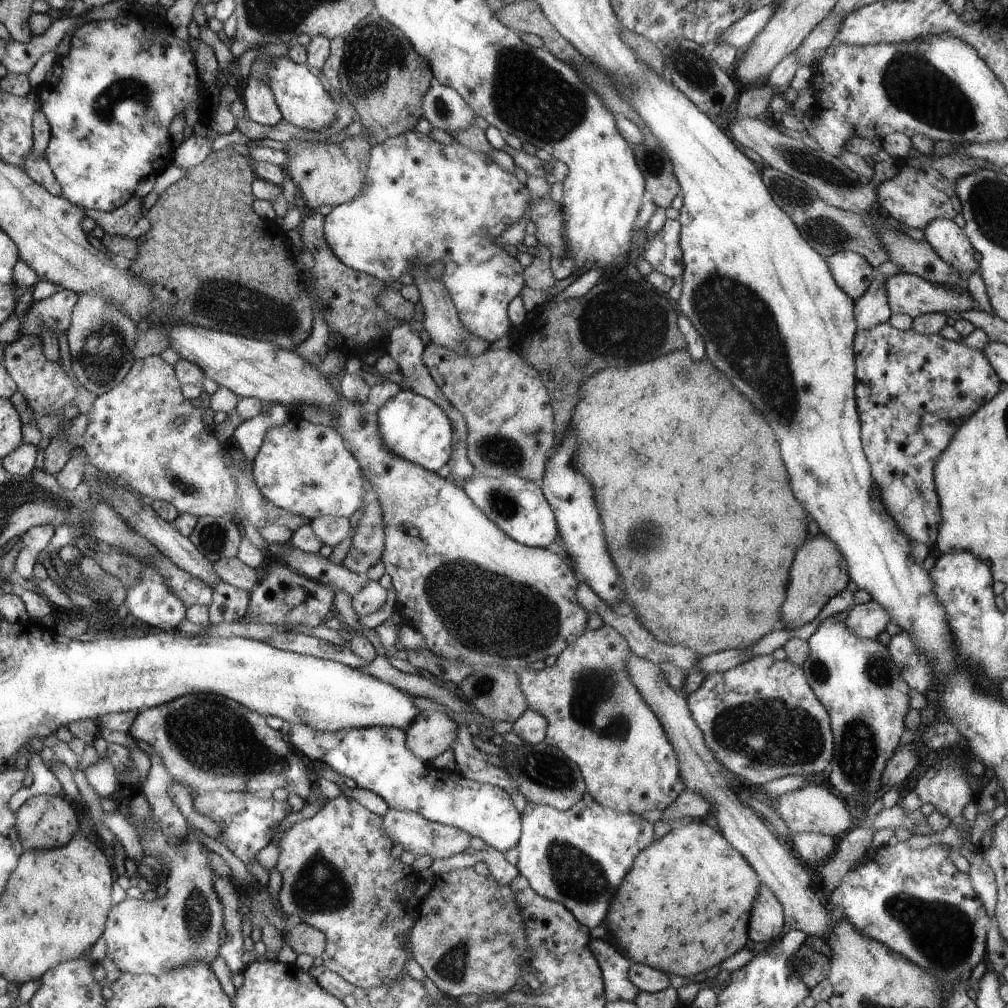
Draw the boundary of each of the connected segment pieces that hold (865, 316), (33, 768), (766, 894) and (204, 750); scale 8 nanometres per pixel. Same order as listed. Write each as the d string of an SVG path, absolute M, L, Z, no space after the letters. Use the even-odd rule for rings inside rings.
M878 275L871 282L867 292L858 300L854 300L854 314L858 329L874 328L874 326L889 322L892 312L887 298L887 282L888 278Z
M34 753L28 755L27 772L32 772L33 782L30 787L24 786L23 789L10 800L12 812L18 812L23 803L31 796L56 796L62 794L62 784L52 773L52 770L44 764L39 754Z
M763 886L751 910L752 942L762 944L762 942L775 940L774 938L780 936L784 925L784 910L780 901L768 886Z
M189 694L167 705L147 708L138 711L128 733L136 740L144 740L146 744L154 748L154 752L162 758L168 772L174 776L174 781L186 784L195 793L206 793L218 788L218 790L240 791L246 794L256 794L260 790L276 790L284 788L290 796L298 795L305 804L319 804L324 806L329 799L324 797L320 802L320 796L312 792L314 782L308 776L308 762L305 758L296 758L288 744L282 740L282 734L272 730L264 716L248 710L239 702L222 698L217 694Z

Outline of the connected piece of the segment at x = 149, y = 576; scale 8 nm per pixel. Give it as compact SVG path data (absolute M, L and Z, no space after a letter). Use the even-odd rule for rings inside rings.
M142 564L142 574L127 588L126 608L140 622L162 631L177 631L176 626L187 618L188 606L168 588L154 566Z

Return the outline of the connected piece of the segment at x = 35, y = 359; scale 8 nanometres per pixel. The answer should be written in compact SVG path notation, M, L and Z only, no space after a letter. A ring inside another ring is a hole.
M21 336L6 348L6 371L10 382L18 385L28 406L39 417L42 415L58 415L76 396L76 386L62 370L61 362L52 362L44 356L42 341L32 336Z

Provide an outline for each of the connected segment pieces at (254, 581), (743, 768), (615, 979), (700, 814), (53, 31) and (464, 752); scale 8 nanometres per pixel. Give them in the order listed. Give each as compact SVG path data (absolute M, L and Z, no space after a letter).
M237 556L234 558L220 558L220 560L214 562L214 569L222 581L236 586L236 588L248 590L250 593L256 590L258 584L262 582L262 578L257 576L256 570L240 562Z
M754 655L752 660L736 666L732 670L724 672L709 673L704 678L704 682L700 685L700 688L694 690L690 694L685 696L687 698L687 705L691 709L691 714L694 716L695 721L698 723L700 730L706 736L708 747L714 752L716 758L727 771L732 772L735 776L744 781L750 788L757 786L763 787L766 783L775 780L776 778L783 778L784 776L804 776L807 779L811 779L813 775L822 772L830 760L832 760L832 748L834 748L833 732L830 728L830 717L824 705L816 698L815 691L811 689L810 681L807 678L807 673L803 667L794 666L793 662L788 659L783 661L774 660L772 655Z
M592 938L588 946L600 965L606 1000L609 1003L618 1000L634 1003L640 989L629 980L631 961L606 939Z
M684 788L679 793L679 797L675 799L674 804L663 810L661 821L667 823L684 817L692 818L692 821L701 821L710 812L710 806L711 803L708 802L707 798L704 798L704 795Z
M72 14L55 17L46 33L33 34L28 42L10 40L3 64L14 74L27 76L42 54L56 50L62 38L78 24L78 17Z
M459 721L459 738L452 748L456 760L456 772L464 778L488 783L511 792L516 782L510 774L488 761L488 754L478 749L472 742L472 735L465 722Z

